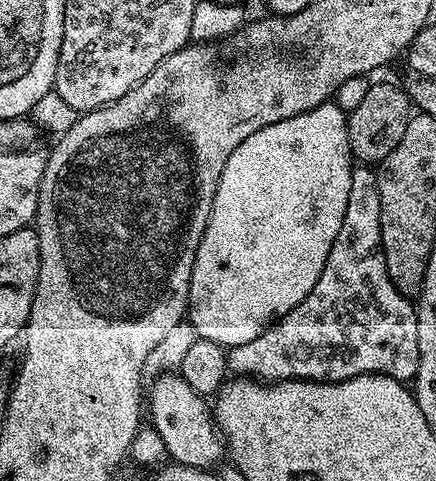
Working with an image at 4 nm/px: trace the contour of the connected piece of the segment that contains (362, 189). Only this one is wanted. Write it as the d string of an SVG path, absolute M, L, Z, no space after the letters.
M356 166L350 178L350 202L346 202L346 218L342 230L330 246L326 266L314 290L294 306L279 321L271 324L254 342L227 349L228 370L240 378L255 378L261 382L277 380L317 380L338 382L355 376L389 376L401 382L413 379L418 370L418 318L415 303L396 289L386 270L382 246L382 198L378 198L377 169Z

